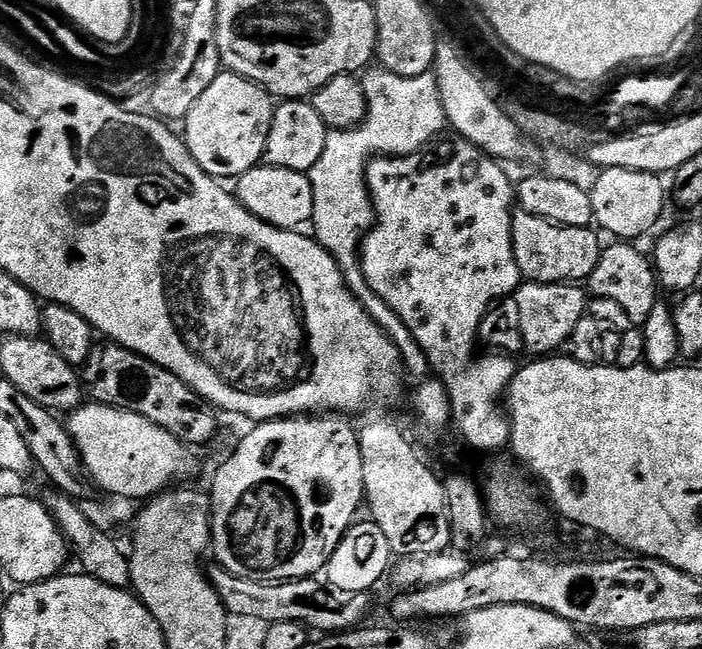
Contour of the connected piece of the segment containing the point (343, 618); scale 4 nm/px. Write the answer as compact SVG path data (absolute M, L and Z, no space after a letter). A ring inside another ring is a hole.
M218 562L207 565L208 580L214 586L214 590L222 598L224 608L234 615L249 615L268 620L269 624L276 624L279 620L299 622L305 626L312 624L325 624L329 633L341 630L351 630L361 623L360 620L368 612L369 593L357 592L349 595L348 600L341 608L323 608L328 596L320 592L319 579L305 578L303 580L281 580L269 582L264 578L239 576L230 574Z

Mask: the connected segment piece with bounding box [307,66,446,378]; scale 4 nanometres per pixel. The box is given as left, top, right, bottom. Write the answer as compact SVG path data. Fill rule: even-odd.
M372 66L363 73L362 83L368 113L354 128L329 131L318 162L314 162L314 166L307 172L314 190L310 228L313 228L314 239L336 260L348 289L375 318L377 326L394 342L400 352L403 369L414 376L420 376L416 378L424 378L429 375L430 369L422 346L418 346L406 322L402 322L402 318L394 314L392 307L366 282L359 250L376 218L376 212L372 209L372 195L368 192L366 169L369 159L377 154L408 156L411 152L421 151L431 145L428 143L446 128L444 107L438 82L432 72L403 76L386 68Z

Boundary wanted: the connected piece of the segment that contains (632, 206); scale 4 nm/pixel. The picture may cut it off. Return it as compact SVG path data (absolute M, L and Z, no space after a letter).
M606 168L593 184L592 219L601 224L612 238L624 242L635 241L635 236L648 232L660 220L664 212L664 184L655 172L640 172L630 168Z

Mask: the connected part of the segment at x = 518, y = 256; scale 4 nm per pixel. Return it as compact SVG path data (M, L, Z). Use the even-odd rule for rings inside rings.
M516 210L512 214L512 245L518 270L533 284L571 284L587 281L598 266L602 243L591 227L562 226Z

